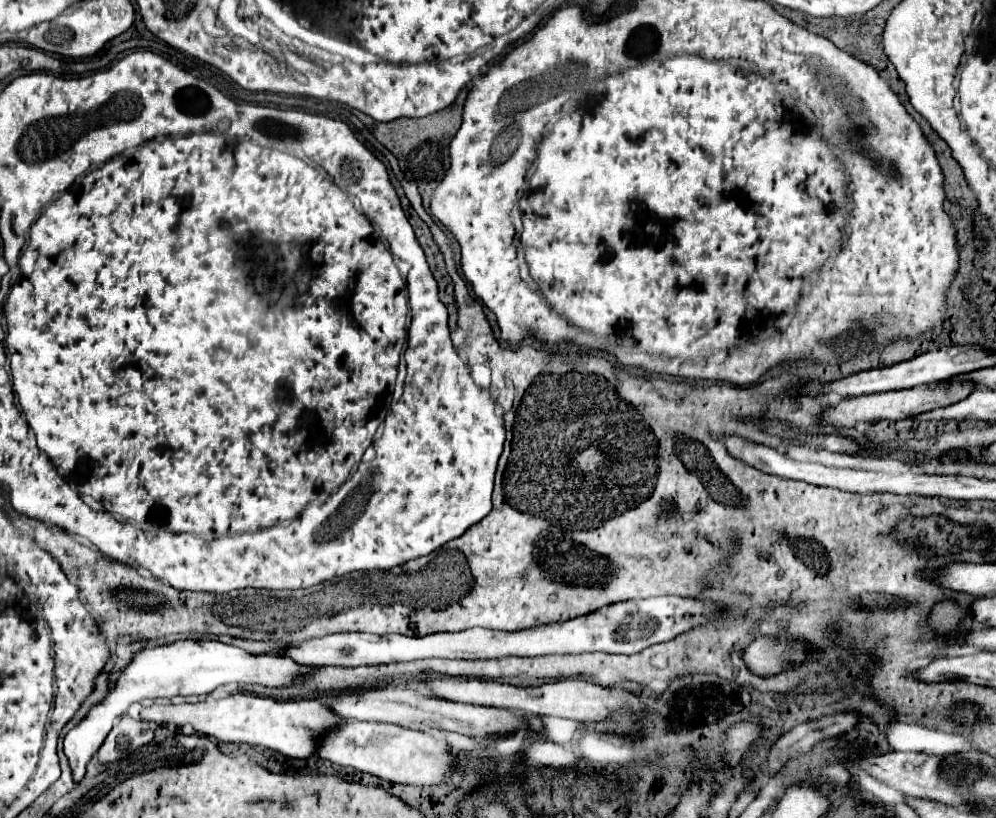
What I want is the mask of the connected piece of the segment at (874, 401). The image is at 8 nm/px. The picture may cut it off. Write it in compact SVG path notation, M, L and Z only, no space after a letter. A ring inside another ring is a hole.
M944 381L944 383L932 383L932 385L920 385L912 389L902 389L902 391L886 391L886 393L874 393L874 395L860 395L860 397L850 397L842 399L836 407L830 407L822 419L826 423L838 425L838 427L854 427L860 421L876 421L876 419L904 419L904 417L916 417L920 413L940 409L954 405L962 399L966 399L972 391L976 391L978 385L974 381Z

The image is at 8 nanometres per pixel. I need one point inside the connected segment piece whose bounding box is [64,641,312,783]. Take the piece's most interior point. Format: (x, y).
(184, 667)

